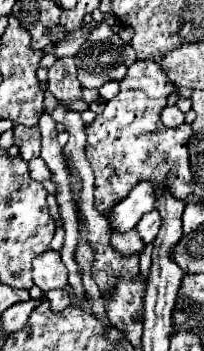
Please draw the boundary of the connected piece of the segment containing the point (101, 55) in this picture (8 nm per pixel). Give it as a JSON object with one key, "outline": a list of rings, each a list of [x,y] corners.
{"outline":[[[101,20],[101,24],[97,24],[93,28],[93,32],[89,34],[89,38],[85,40],[85,44],[79,48],[79,52],[73,56],[75,58],[75,64],[77,64],[77,78],[81,80],[83,88],[101,88],[105,82],[111,82],[111,80],[123,80],[123,76],[127,74],[127,68],[137,60],[135,58],[135,50],[129,42],[123,42],[115,32],[113,28],[107,24],[107,20]]]}

